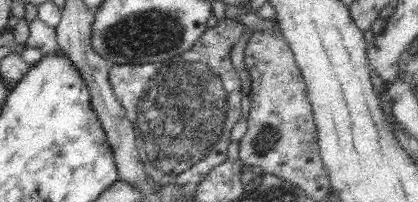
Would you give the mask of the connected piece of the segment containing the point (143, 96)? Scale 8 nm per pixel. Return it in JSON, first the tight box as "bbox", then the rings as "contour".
{"bbox":[108,19,248,186],"contour":[[[223,19],[199,36],[196,43],[169,61],[145,64],[116,64],[108,70],[108,83],[124,114],[132,125],[137,156],[149,180],[157,184],[192,186],[227,159],[230,130],[238,122],[240,112],[240,78],[229,60],[229,53],[248,30],[234,19]]]}

